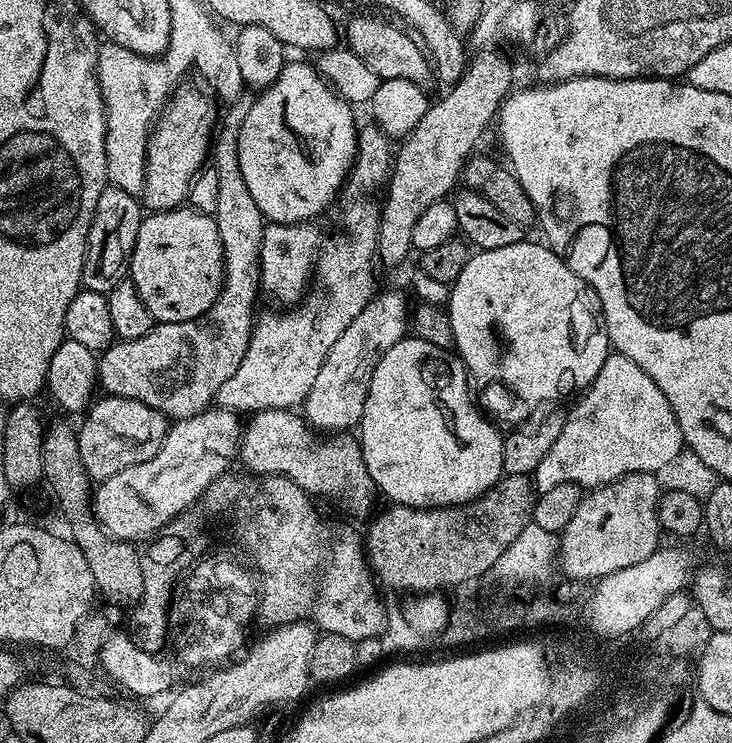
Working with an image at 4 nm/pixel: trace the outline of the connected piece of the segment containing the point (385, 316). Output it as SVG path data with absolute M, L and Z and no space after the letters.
M384 292L373 296L371 302L346 326L342 338L330 346L330 354L326 354L326 362L322 362L322 370L318 370L318 378L314 378L314 386L310 386L310 394L306 394L302 405L302 415L313 429L321 428L324 434L340 434L352 430L359 425L364 413L366 394L370 390L370 378L374 378L374 370L378 362L382 362L382 354L390 350L400 340L405 339L410 332L410 304L400 292Z

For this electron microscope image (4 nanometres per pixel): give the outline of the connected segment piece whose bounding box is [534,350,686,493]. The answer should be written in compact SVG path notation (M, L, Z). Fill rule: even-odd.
M609 351L606 362L602 362L602 370L594 378L588 388L583 389L580 401L564 417L561 433L547 451L546 456L538 462L534 473L537 493L550 490L562 483L577 484L583 490L601 488L604 484L614 482L626 474L635 472L663 473L667 464L672 464L685 451L682 430L678 426L678 418L674 418L674 410L670 402L666 402L666 394L658 390L654 378L638 366L638 362L630 362L621 352Z

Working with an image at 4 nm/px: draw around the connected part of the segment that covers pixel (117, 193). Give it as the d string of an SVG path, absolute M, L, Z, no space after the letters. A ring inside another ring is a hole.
M106 186L98 206L94 206L94 218L88 231L88 249L84 255L83 287L90 292L107 294L126 279L132 263L134 242L138 238L138 226L142 219L142 204L133 193Z

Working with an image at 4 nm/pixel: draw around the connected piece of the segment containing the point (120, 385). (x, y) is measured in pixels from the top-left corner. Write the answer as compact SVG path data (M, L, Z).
M243 94L231 101L227 105L228 113L223 113L222 123L219 125L218 131L214 136L214 167L216 177L218 178L218 206L214 213L214 219L218 226L218 238L222 238L222 250L224 251L224 285L218 294L218 298L214 302L214 306L210 306L210 310L206 310L206 314L202 314L193 320L186 322L170 322L169 324L153 323L152 329L146 334L142 334L142 338L134 338L133 340L117 339L113 344L99 353L98 356L98 384L107 395L121 396L122 398L134 398L138 402L142 402L146 406L150 406L154 410L158 410L162 415L171 418L173 421L185 420L191 416L197 416L205 408L209 407L215 401L218 390L222 390L222 382L226 382L226 378L234 375L234 370L238 370L238 366L242 366L242 358L248 349L250 342L250 334L252 333L252 325L254 323L254 315L252 311L256 308L256 295L261 295L260 287L260 251L262 250L262 238L264 237L264 229L266 221L262 210L258 210L258 205L254 203L254 197L251 196L249 188L246 187L246 182L242 178L242 166L238 166L238 134L242 130L242 122L246 122L246 114L250 110L253 97L248 94Z

